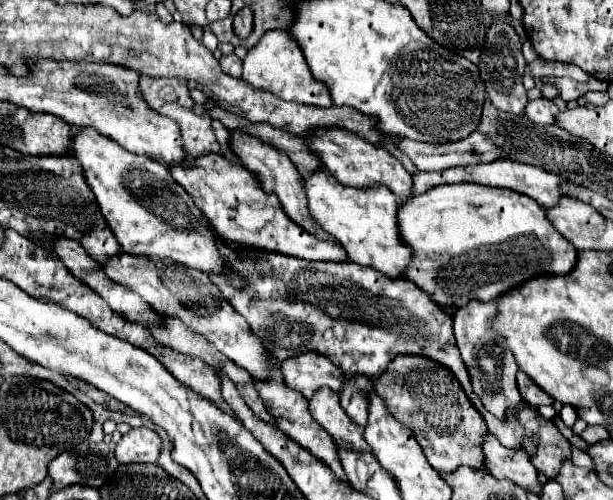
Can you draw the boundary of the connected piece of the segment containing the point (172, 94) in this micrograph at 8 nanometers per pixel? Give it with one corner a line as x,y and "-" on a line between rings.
144,75
140,77
139,93
144,95
146,103
156,111
166,101
180,103
188,109
192,109
194,105
194,101
188,95
188,87
186,87
184,79
167,80
167,78
146,77

